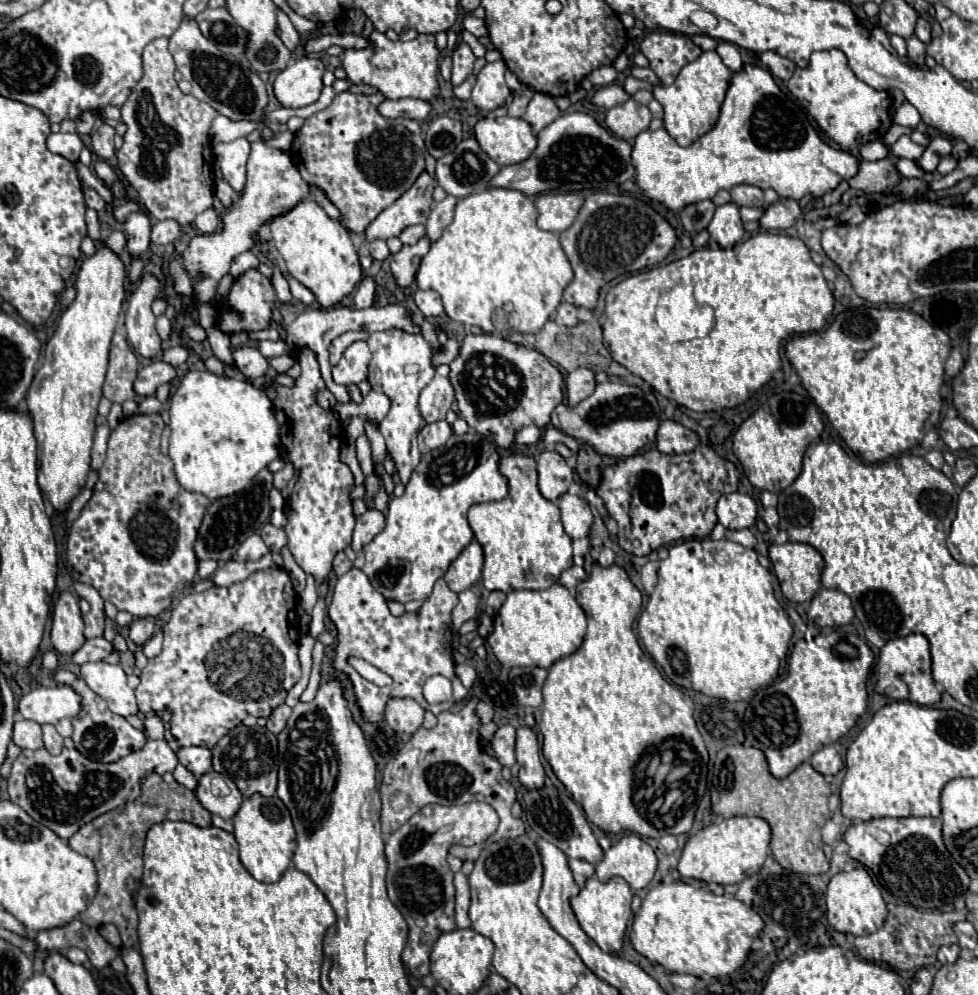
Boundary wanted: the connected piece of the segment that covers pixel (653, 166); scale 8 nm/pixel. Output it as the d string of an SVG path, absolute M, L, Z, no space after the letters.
M744 63L740 71L732 73L718 123L706 135L682 147L666 129L642 131L634 141L632 157L638 187L674 213L690 203L712 199L718 189L730 191L740 183L772 187L780 197L796 201L806 195L820 199L842 181L856 177L860 169L860 159L824 143L810 125L808 111L794 97L782 93L766 67L754 63Z

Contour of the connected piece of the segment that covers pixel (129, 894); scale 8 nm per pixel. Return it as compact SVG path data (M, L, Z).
M156 773L147 775L144 785L142 785L142 797L138 801L132 801L128 805L128 811L110 811L104 813L102 817L96 817L94 821L86 823L80 827L70 839L68 845L94 861L96 875L98 875L98 891L88 905L86 911L78 915L80 921L92 927L100 927L106 923L112 923L118 927L122 945L124 947L138 947L138 937L136 937L136 927L138 927L138 913L134 907L136 893L140 889L140 879L142 879L142 847L144 847L144 837L146 831L164 819L172 821L188 821L198 827L210 827L210 813L200 805L196 799L194 791L178 783L164 783L162 777L154 777Z

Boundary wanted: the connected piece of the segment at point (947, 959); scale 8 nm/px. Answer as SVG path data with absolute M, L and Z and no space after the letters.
M944 945L938 951L938 961L940 963L954 963L960 957L960 947L958 945Z

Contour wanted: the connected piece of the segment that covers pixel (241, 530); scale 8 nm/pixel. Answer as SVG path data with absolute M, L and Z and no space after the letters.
M262 469L256 477L256 481L240 491L234 493L230 497L222 497L222 499L214 499L204 515L204 521L198 529L198 539L194 543L194 553L196 557L202 559L214 559L218 563L226 563L230 561L238 547L242 545L242 541L246 541L246 537L250 537L252 533L258 533L258 529L262 529L262 525L266 525L270 521L270 505L268 505L268 493L272 489L272 473Z

